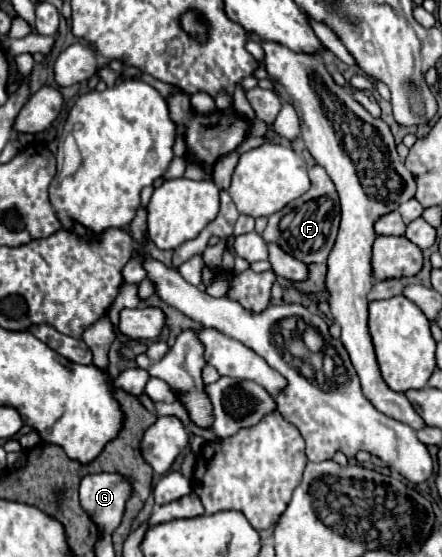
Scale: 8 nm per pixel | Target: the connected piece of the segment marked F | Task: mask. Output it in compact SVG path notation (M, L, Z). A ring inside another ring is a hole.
M313 166L309 170L309 178L311 178L311 188L303 196L299 196L297 200L289 202L283 210L269 216L269 224L263 232L263 240L279 244L287 254L291 254L293 258L305 264L311 262L321 264L327 260L337 240L341 208L339 208L337 190L321 166Z

